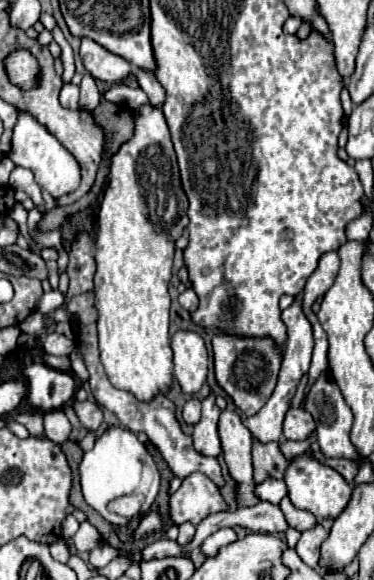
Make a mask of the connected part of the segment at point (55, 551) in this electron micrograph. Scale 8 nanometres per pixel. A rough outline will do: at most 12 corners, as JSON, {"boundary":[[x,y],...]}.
{"boundary":[[63,538],[51,544],[51,556],[59,562],[69,560]]}

